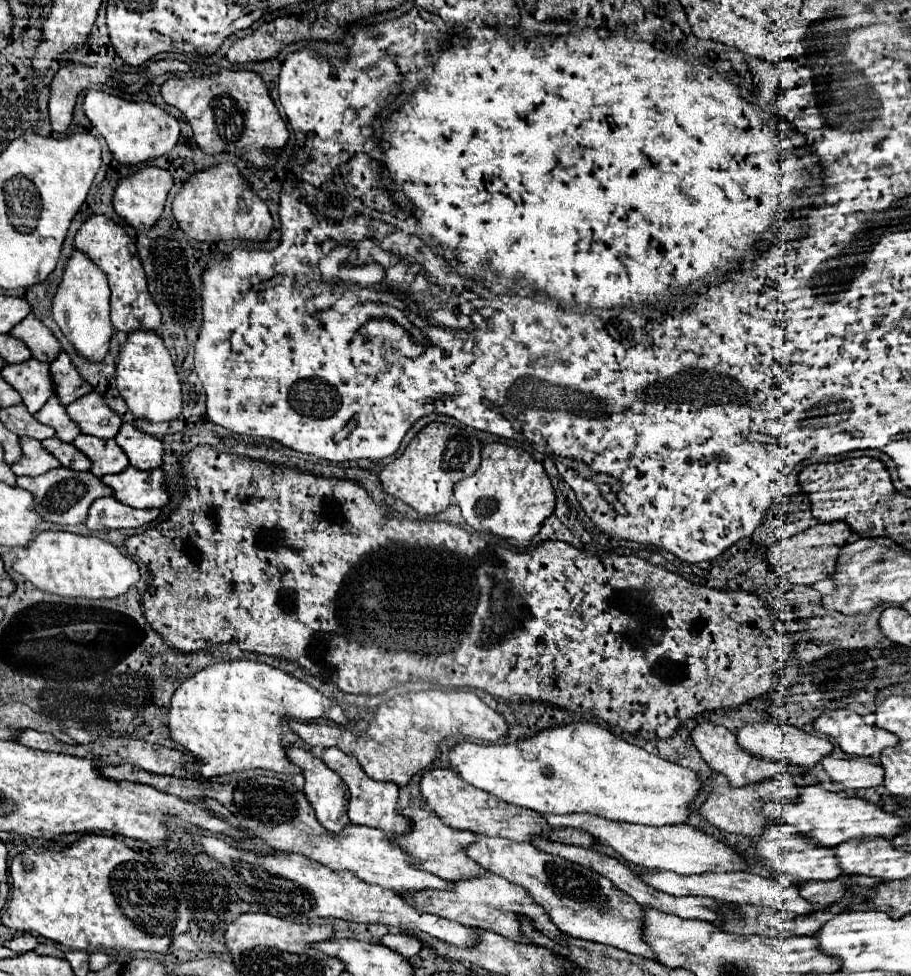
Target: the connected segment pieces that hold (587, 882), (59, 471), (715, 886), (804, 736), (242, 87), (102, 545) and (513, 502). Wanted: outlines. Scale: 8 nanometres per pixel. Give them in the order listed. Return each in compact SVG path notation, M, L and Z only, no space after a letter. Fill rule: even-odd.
M483 835L465 851L487 871L525 887L565 935L611 945L645 959L655 959L655 953L643 941L643 907L615 885L611 891L611 881L601 873L549 855L531 843L515 843L503 837Z
M57 467L37 477L17 477L17 487L33 493L37 501L37 513L41 513L43 521L57 525L77 525L87 519L87 509L99 497L107 497L113 491L103 485L91 471L71 471L65 467Z
M647 871L641 875L643 881L647 881L647 885L655 887L657 891L669 893L673 897L681 897L681 895L699 895L699 897L711 897L717 901L725 901L725 903L733 903L733 905L761 905L761 907L771 907L771 909L779 909L779 911L793 911L797 915L809 915L815 913L817 907L813 903L809 903L807 899L801 897L799 893L799 885L795 881L791 881L789 877L783 879L765 879L753 873L703 873L703 875L677 875L671 871Z
M757 723L757 725L747 725L743 729L737 731L737 741L741 743L741 747L761 759L771 759L771 761L779 761L779 763L791 763L791 765L803 765L803 767L813 767L817 765L823 757L833 753L833 745L831 741L823 739L823 737L815 737L809 735L797 727L791 725L779 725L775 727L773 723Z
M225 69L211 77L173 77L161 85L161 95L167 105L177 107L185 115L193 129L195 143L207 155L231 153L249 161L255 169L271 169L281 153L263 151L279 151L287 145L289 131L285 121L279 117L277 107L257 73Z
M43 531L23 551L13 569L31 581L37 589L61 597L115 599L139 581L139 567L133 559L119 553L117 547L97 537L83 537L67 531Z
M489 443L481 451L481 467L475 475L455 485L453 493L463 519L475 531L489 531L511 541L515 547L527 547L541 531L543 521L555 511L555 491L539 461L519 447Z

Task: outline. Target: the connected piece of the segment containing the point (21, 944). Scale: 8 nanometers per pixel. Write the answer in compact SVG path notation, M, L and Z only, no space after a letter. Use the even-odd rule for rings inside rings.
M19 935L19 937L15 937L15 939L11 939L11 941L7 941L5 943L11 951L15 951L15 953L19 953L19 955L23 955L23 953L29 953L29 951L33 951L35 947L37 947L37 939L33 937L33 935Z

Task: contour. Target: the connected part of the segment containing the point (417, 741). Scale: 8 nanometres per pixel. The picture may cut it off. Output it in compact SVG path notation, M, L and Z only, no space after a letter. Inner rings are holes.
M419 691L399 693L379 705L373 721L361 733L345 731L337 725L317 725L289 721L289 727L311 747L337 747L359 759L365 773L375 781L391 781L399 787L409 785L411 777L429 767L437 757L437 747L447 737L469 737L495 743L507 737L507 723L501 713L485 705L473 691Z

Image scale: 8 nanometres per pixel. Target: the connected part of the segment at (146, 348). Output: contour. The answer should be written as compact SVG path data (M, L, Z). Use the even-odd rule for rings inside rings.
M135 331L127 337L117 361L117 389L125 399L129 411L139 419L163 423L179 417L183 405L179 375L167 347L163 345L163 339L157 333Z

